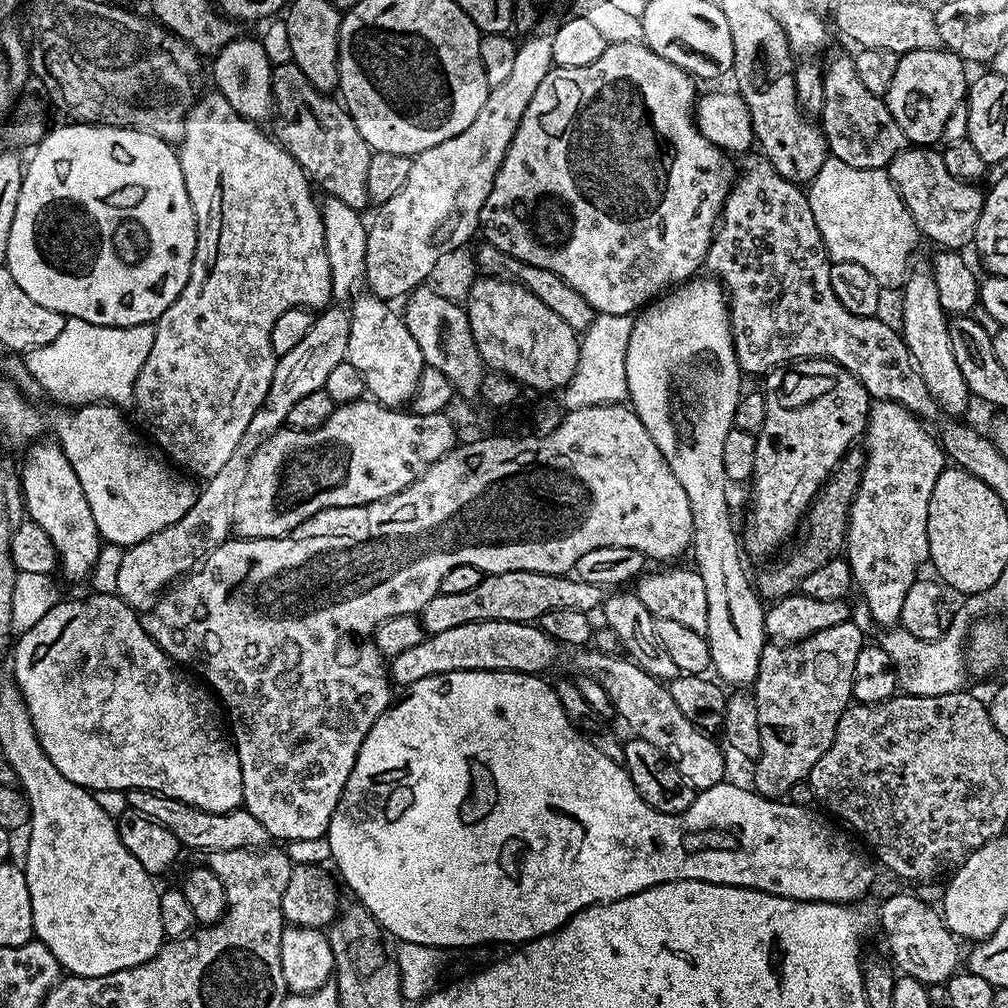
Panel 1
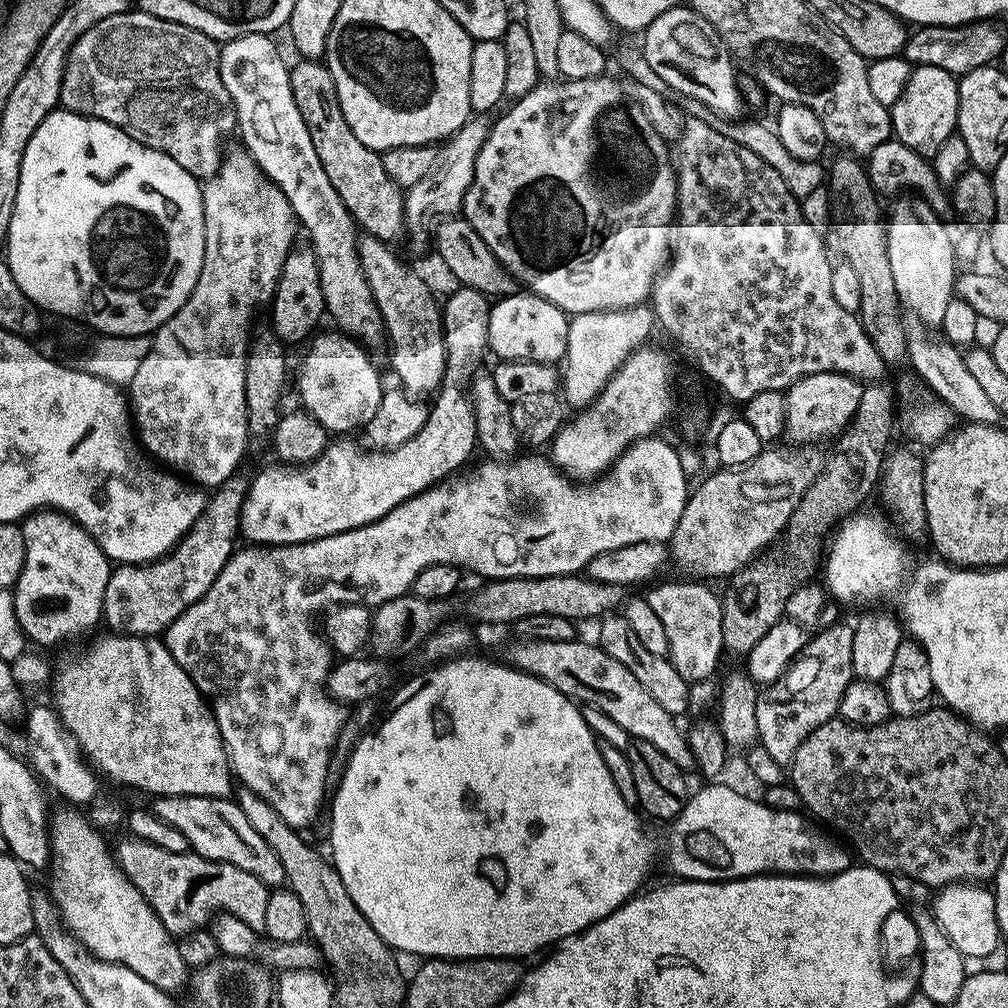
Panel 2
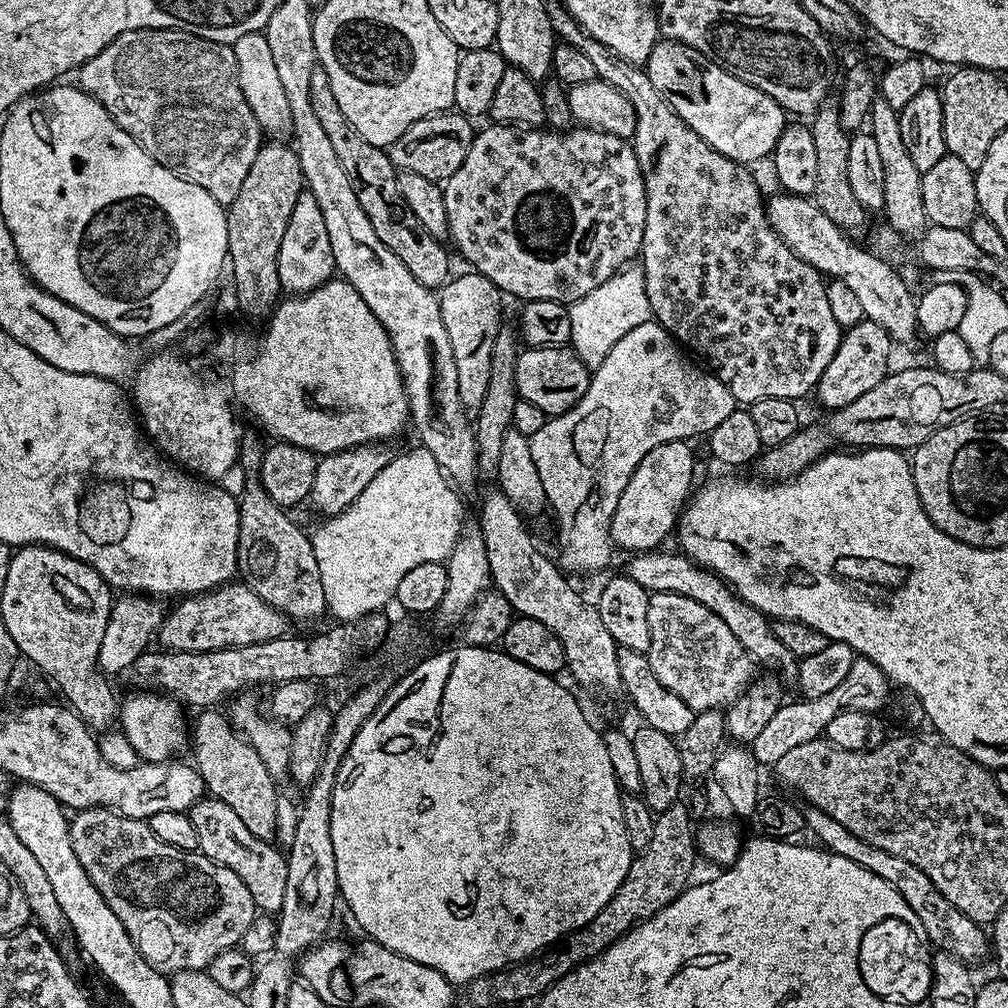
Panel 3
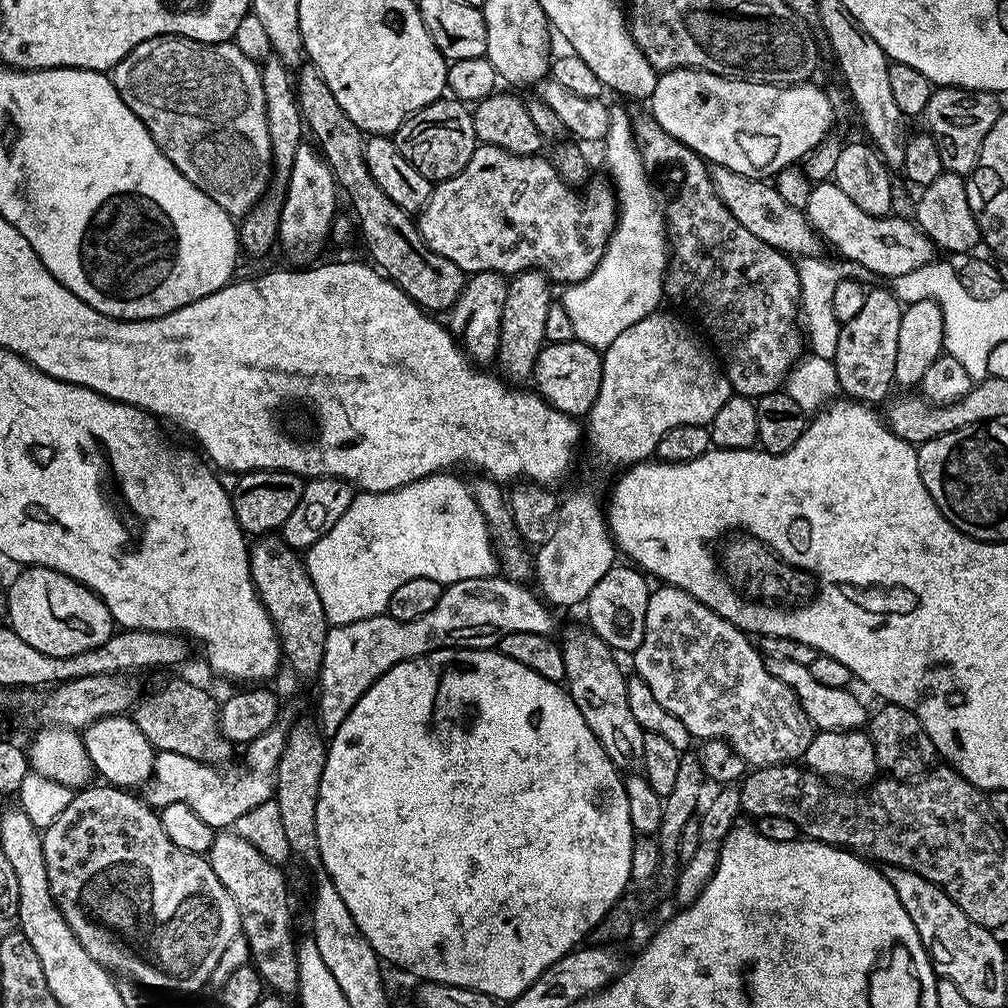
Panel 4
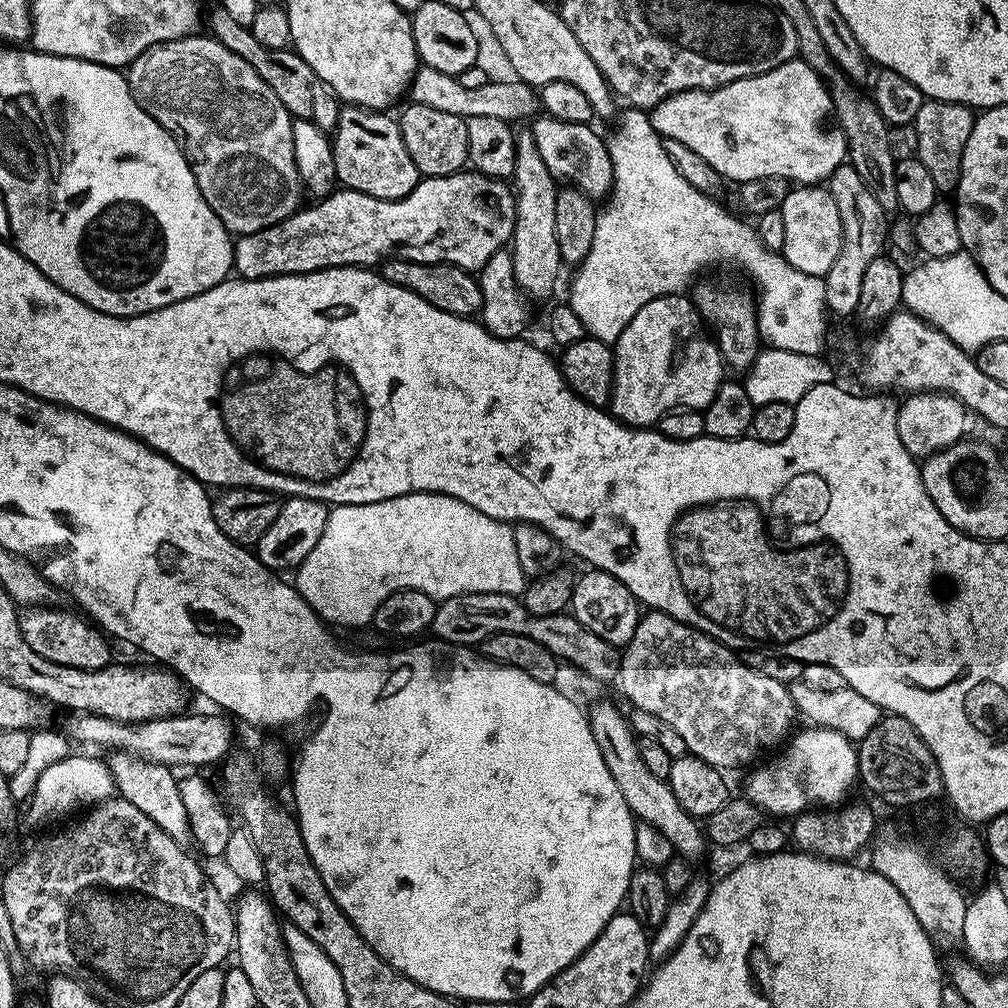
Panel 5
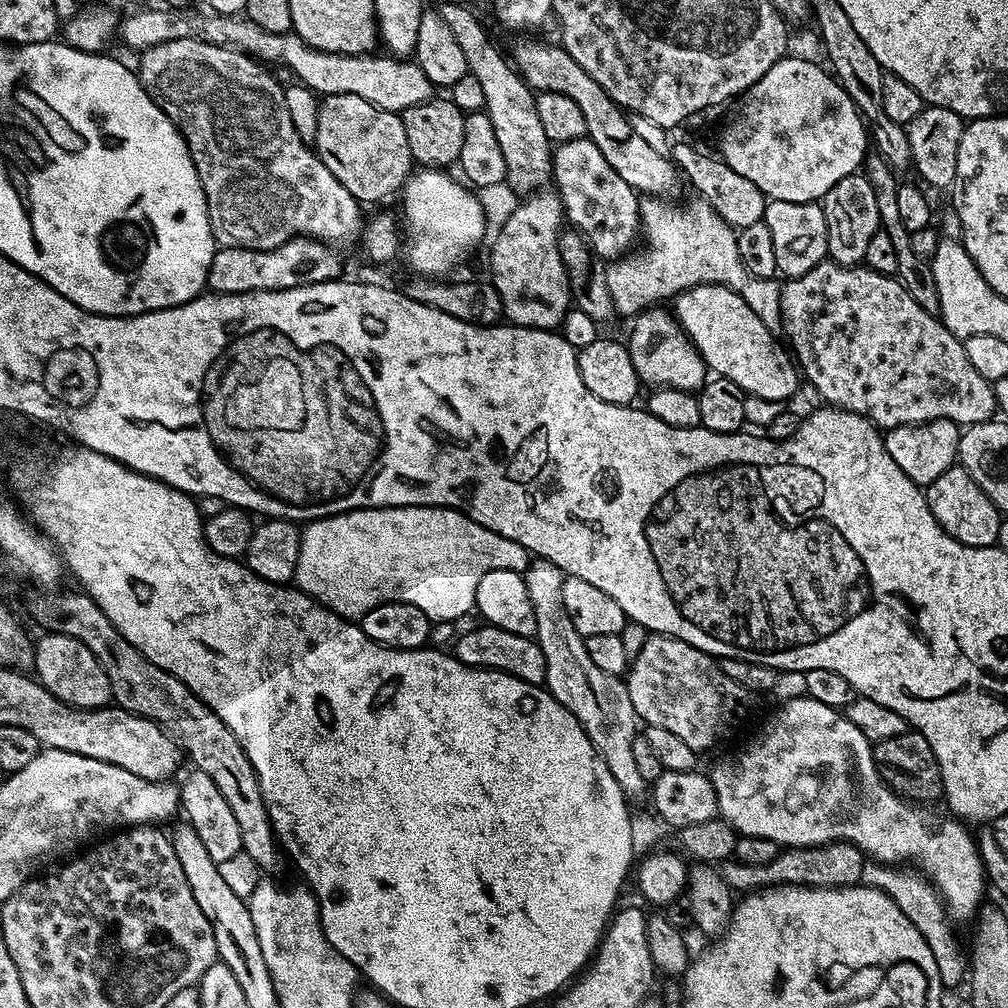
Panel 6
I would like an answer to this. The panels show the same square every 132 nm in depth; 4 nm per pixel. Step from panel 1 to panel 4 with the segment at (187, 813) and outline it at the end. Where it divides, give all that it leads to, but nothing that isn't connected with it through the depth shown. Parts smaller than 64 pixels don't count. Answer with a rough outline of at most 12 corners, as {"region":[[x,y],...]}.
{"region":[[233,830],[206,859],[238,906],[252,967],[285,998],[298,944],[281,869]]}

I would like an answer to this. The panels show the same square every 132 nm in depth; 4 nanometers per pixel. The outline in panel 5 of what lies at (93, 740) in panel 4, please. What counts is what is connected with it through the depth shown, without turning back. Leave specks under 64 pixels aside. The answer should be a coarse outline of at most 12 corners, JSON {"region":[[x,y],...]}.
{"region":[[133,752],[106,763],[119,799],[176,844],[192,839],[177,773]]}

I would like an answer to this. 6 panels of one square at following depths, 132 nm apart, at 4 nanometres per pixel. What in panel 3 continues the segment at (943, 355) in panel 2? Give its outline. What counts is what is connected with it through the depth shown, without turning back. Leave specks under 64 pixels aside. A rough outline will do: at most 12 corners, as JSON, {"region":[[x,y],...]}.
{"region":[[807,196],[766,204],[810,266],[846,282],[897,345],[918,336],[917,297]]}

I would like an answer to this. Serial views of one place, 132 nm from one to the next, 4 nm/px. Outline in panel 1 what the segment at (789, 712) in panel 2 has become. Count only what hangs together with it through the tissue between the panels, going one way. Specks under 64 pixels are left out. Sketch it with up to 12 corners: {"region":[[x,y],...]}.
{"region":[[855,622],[765,643],[753,789],[787,797],[853,703]]}

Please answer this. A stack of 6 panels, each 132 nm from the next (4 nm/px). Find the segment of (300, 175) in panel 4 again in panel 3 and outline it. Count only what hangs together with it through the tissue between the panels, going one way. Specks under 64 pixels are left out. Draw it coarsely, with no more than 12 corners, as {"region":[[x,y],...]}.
{"region":[[300,193],[282,246],[285,293],[313,292],[335,272],[312,193]]}

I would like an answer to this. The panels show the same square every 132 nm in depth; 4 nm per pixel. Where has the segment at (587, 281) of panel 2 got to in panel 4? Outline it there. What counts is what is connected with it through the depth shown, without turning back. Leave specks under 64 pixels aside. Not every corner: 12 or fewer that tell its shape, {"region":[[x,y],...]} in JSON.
{"region":[[477,146],[419,213],[465,274],[590,275],[616,189]]}

